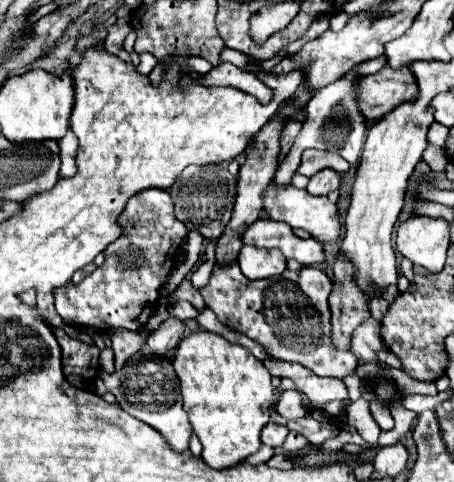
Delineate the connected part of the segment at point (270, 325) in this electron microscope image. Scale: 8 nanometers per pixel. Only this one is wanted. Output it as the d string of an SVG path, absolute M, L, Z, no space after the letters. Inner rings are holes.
M237 262L225 268L213 266L211 280L201 290L205 304L217 314L221 324L259 342L271 358L297 362L317 376L343 380L355 374L355 356L331 344L329 294L331 280L319 268L303 266L299 272L285 270L275 278L247 280Z

